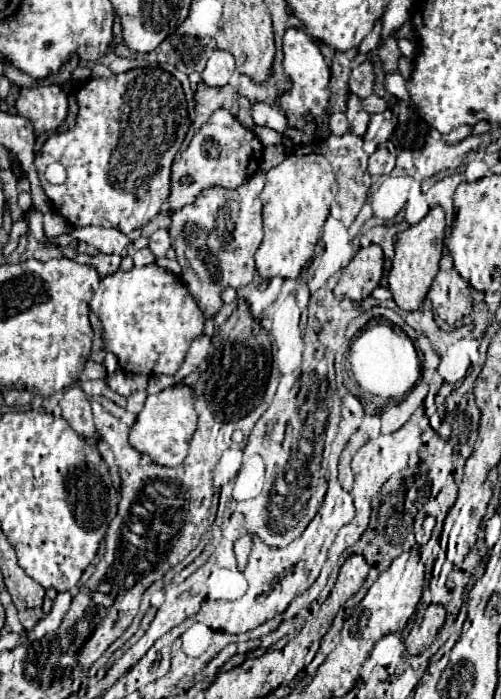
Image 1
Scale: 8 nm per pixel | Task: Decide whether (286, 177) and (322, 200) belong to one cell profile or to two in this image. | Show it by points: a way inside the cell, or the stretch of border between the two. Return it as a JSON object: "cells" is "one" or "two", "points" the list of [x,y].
{"cells":"one","points":[[302,191]]}

